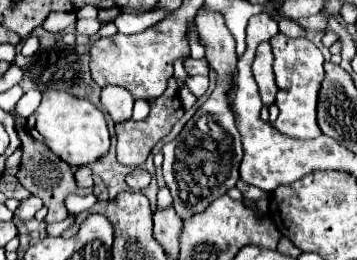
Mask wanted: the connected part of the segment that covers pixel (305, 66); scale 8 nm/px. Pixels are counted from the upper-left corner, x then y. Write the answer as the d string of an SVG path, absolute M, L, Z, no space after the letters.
M280 33L274 35L270 43L274 51L274 75L278 83L276 105L280 109L280 115L272 127L296 139L314 139L322 133L316 123L316 105L318 105L320 83L324 79L324 67L322 67L324 57L320 49L308 39L288 39L286 35Z

